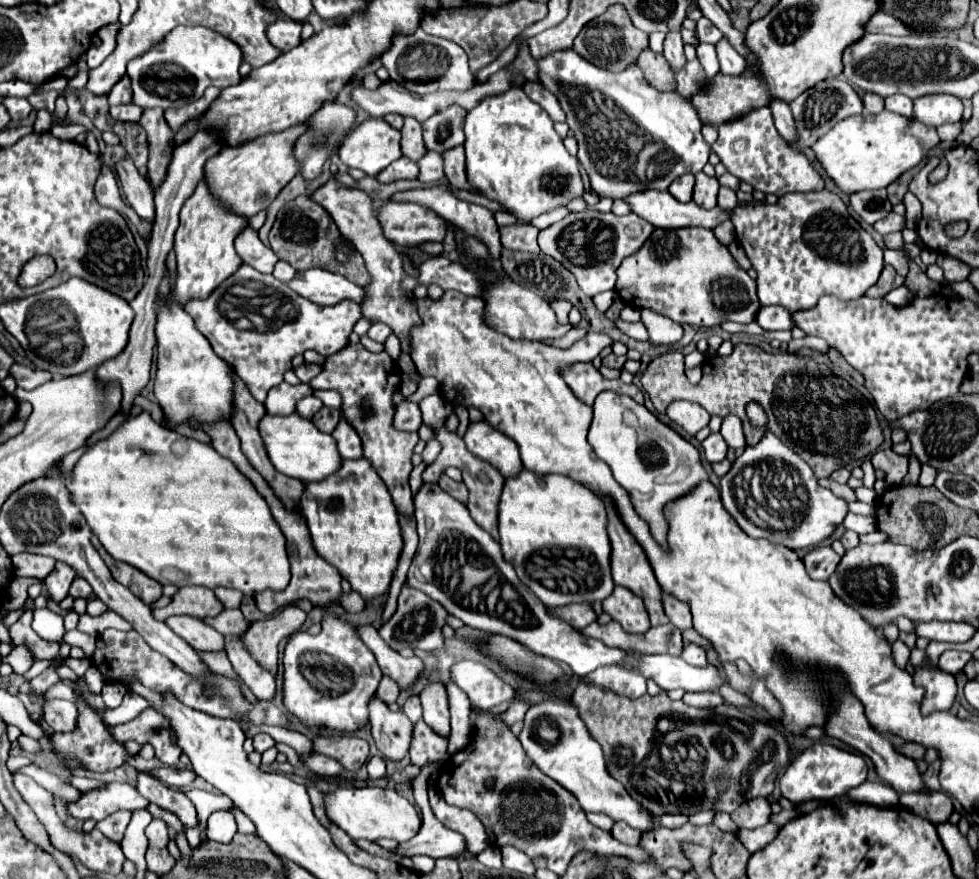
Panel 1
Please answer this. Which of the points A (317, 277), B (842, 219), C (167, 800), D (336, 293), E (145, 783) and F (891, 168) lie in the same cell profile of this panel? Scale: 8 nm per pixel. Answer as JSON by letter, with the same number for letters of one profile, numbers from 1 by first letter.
{"A":1,"B":2,"C":3,"D":1,"E":3,"F":4}

